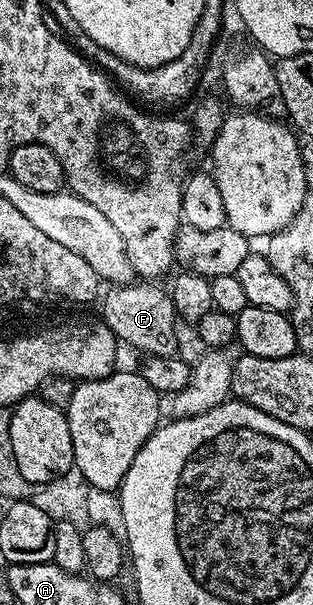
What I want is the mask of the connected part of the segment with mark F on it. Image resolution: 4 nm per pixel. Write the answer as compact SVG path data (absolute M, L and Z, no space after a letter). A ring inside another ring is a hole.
M133 281L116 285L104 299L104 315L102 321L111 329L121 344L133 347L136 351L144 351L150 355L176 355L176 323L178 316L172 305L172 296L167 290L152 287L148 281Z

